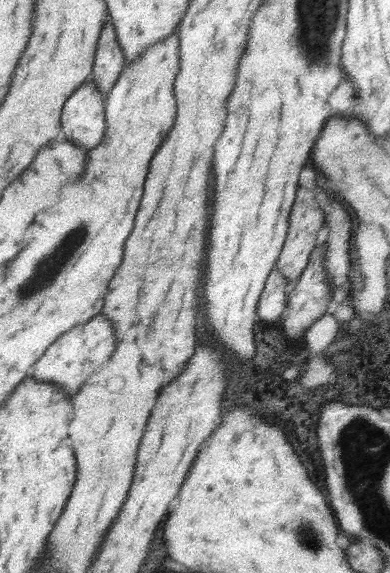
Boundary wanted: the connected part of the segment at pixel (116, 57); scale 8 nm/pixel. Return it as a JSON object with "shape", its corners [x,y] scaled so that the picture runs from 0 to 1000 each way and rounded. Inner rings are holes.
{"shape":[[[274,38],[251,73],[249,94],[241,98],[238,131],[231,134],[267,168],[290,154],[315,124],[321,96],[300,73],[295,49]]]}

